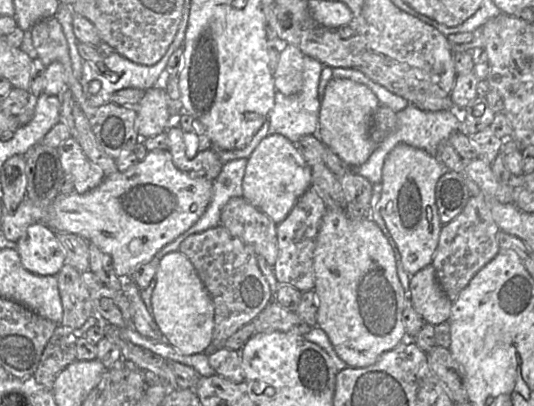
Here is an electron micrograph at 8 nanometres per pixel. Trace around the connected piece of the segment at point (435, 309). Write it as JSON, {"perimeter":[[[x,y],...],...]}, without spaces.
{"perimeter":[[[432,264],[411,275],[409,296],[424,322],[435,326],[449,319],[453,301],[441,288]]]}

